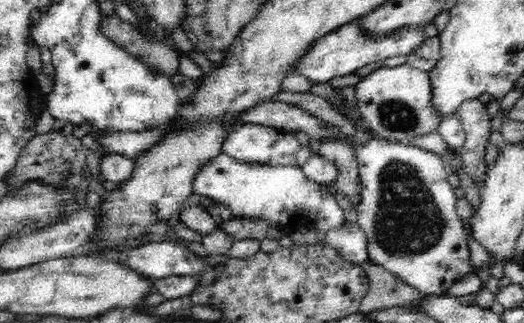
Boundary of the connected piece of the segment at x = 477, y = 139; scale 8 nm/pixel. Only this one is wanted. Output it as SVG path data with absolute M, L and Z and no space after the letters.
M473 99L465 101L456 111L466 135L458 152L461 154L464 169L479 188L487 177L485 147L489 143L487 135L492 125L486 106L479 99Z

